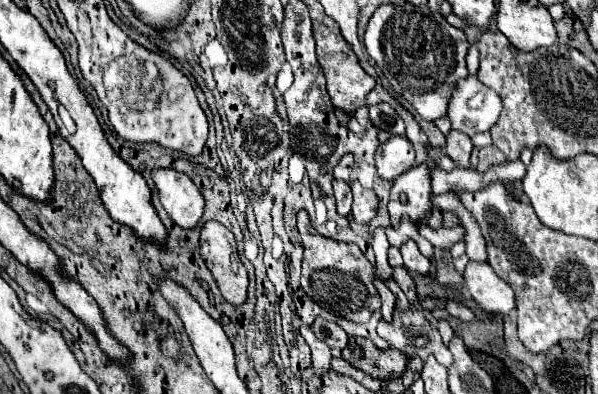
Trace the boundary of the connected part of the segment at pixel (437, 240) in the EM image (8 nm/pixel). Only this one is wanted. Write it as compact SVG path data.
M421 225L419 233L431 241L433 247L437 249L449 249L455 241L461 241L465 235L465 228L462 225L453 228L441 227L441 229L431 229L429 225Z

